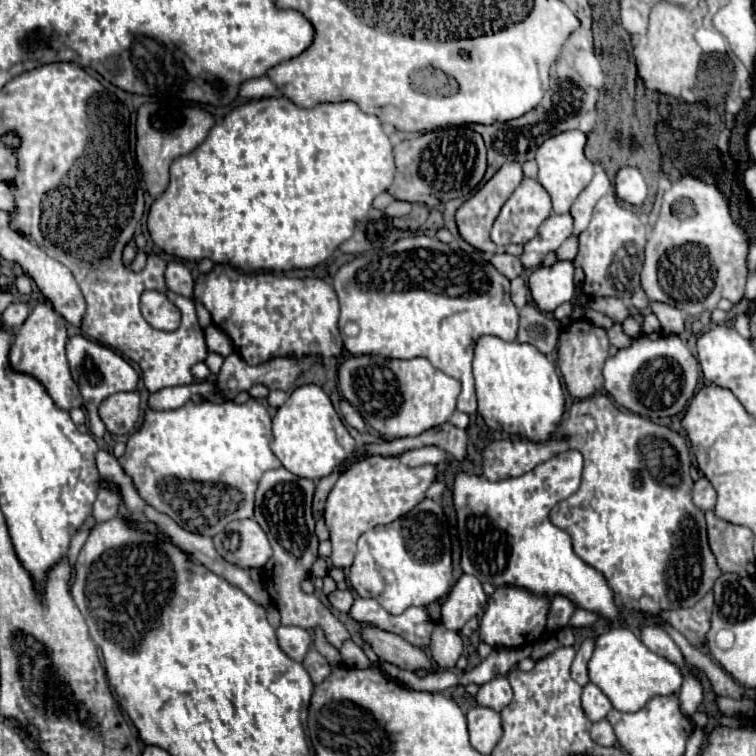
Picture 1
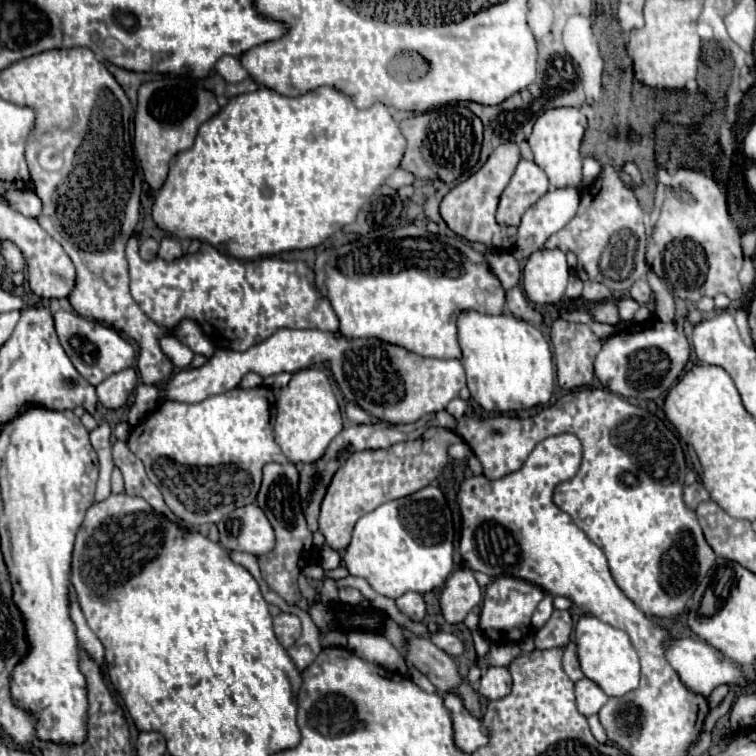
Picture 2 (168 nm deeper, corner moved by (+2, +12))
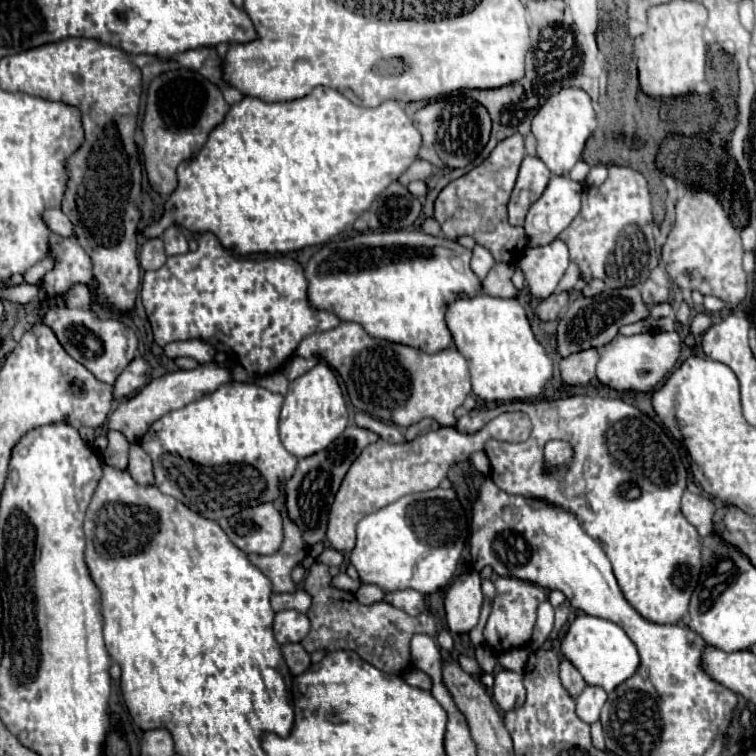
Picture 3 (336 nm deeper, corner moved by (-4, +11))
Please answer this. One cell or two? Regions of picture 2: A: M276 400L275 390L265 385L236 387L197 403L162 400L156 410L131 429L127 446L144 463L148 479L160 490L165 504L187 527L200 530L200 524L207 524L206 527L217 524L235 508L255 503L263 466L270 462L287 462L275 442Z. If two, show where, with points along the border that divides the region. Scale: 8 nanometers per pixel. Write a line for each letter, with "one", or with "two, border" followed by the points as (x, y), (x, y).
A: one

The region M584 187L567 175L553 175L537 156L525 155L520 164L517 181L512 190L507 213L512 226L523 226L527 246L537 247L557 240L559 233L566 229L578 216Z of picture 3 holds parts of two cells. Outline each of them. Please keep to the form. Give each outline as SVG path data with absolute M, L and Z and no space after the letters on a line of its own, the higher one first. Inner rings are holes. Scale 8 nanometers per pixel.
M524 156L507 206L512 226L524 226L531 205L542 196L552 177L550 169L537 156Z
M569 174L553 175L548 180L548 185L546 185L542 196L531 205L527 213L523 226L527 237L527 246L537 247L550 244L552 240L557 240L559 233L566 229L580 213L583 190L583 185L570 179Z

